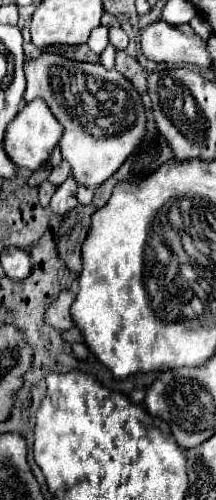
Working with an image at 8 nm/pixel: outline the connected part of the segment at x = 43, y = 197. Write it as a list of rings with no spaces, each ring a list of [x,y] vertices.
[[[44,181],[40,187],[38,187],[38,195],[40,195],[40,205],[44,205],[44,209],[48,209],[48,203],[50,203],[50,197],[54,195],[54,185],[50,181]]]

